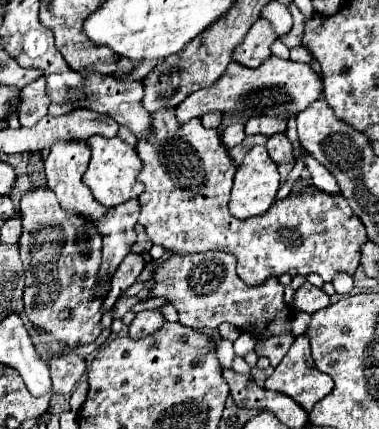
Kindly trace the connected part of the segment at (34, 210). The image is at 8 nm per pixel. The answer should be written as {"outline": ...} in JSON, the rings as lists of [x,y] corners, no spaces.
{"outline":[[[48,187],[30,189],[20,199],[20,257],[26,269],[24,311],[40,333],[48,333],[58,343],[74,349],[92,343],[100,333],[102,291],[92,291],[102,261],[102,237],[90,221],[60,209],[56,195]]]}

